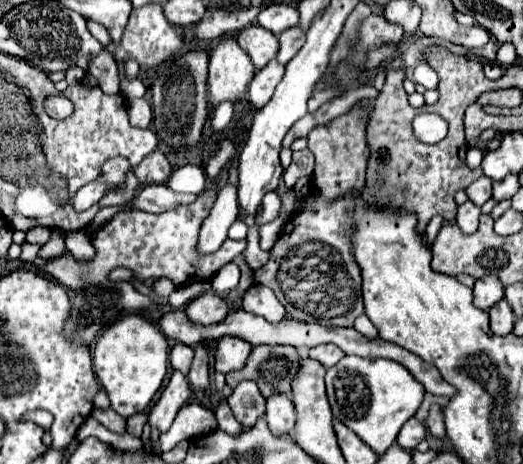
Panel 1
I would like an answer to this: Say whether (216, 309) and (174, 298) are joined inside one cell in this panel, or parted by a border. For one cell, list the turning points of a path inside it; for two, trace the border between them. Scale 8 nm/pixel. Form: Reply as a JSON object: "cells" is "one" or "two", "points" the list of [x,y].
{"cells":"two","points":[[184,308],[189,301],[212,290]]}

